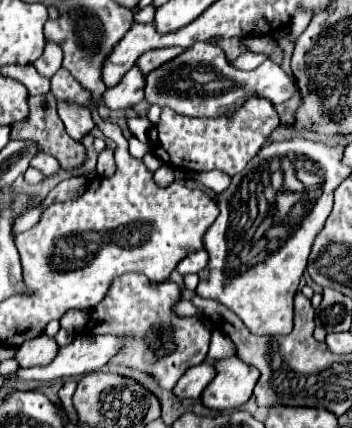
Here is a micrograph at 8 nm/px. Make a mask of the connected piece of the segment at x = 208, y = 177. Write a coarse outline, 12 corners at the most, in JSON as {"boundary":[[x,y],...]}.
{"boundary":[[203,171],[185,177],[223,193],[231,177],[223,171]]}

